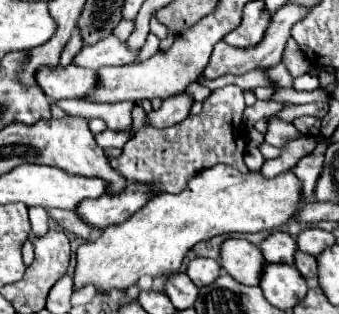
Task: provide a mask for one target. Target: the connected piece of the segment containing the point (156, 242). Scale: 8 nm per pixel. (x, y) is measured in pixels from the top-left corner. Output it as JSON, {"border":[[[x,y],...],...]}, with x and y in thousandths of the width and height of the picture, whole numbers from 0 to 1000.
{"border":[[[667,522],[608,535],[572,554],[531,618],[472,618],[378,707],[313,726],[283,771],[242,777],[224,796],[218,924],[260,904],[295,936],[330,917],[378,924],[425,873],[519,873],[566,783],[643,745],[820,732],[838,707],[867,694],[873,650],[891,637],[885,605],[885,580],[855,541],[785,573],[767,548],[702,554],[702,541]]]}

